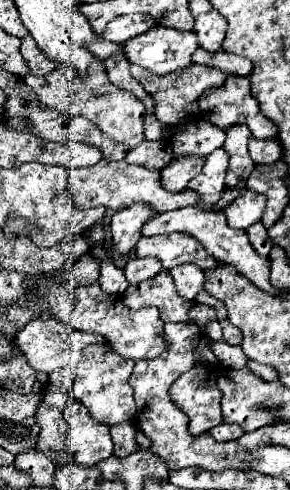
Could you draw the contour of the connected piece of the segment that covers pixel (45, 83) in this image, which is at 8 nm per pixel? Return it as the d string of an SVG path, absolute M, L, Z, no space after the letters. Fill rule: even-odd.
M96 59L96 63L88 67L88 75L76 75L72 67L56 67L50 75L44 77L26 75L24 83L36 91L36 97L44 107L58 109L60 113L82 115L96 123L104 131L104 135L116 139L118 143L124 143L126 147L136 147L144 141L144 105L132 93L118 89L110 83L104 71L104 63L100 59Z

